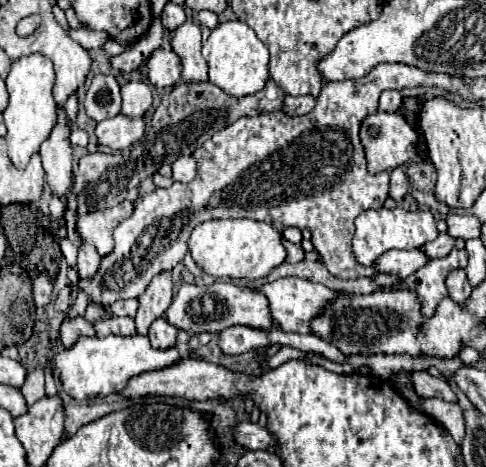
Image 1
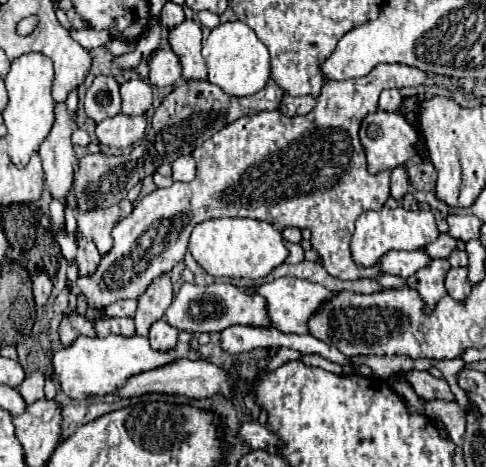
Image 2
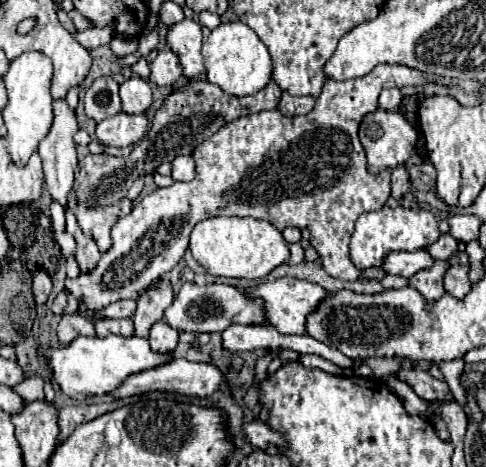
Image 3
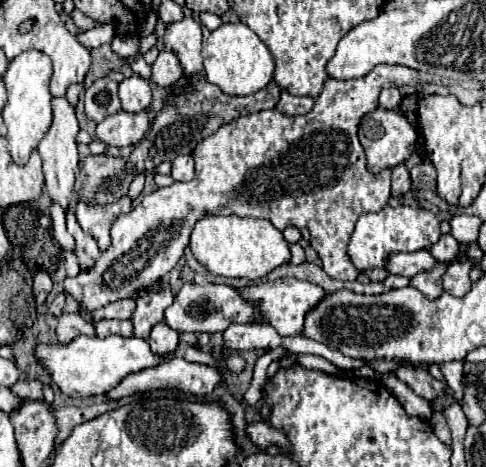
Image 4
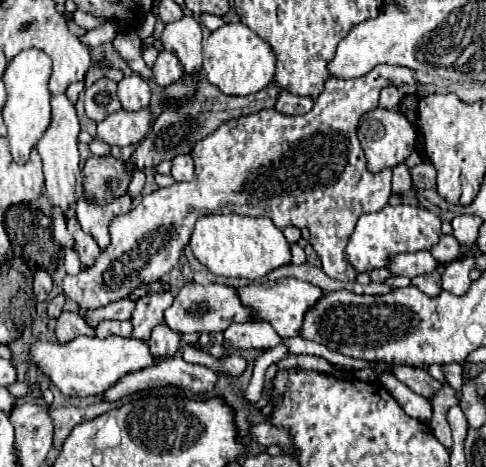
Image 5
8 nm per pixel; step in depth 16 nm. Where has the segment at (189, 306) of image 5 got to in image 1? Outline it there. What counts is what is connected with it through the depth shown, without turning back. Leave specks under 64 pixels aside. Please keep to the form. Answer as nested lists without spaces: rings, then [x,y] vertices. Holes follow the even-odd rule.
[[[214,282],[210,286],[182,284],[170,308],[166,310],[166,320],[180,330],[194,330],[196,334],[200,332],[218,334],[228,326],[250,326],[250,328],[270,332],[276,326],[270,314],[268,298],[256,288],[238,286],[234,282]]]

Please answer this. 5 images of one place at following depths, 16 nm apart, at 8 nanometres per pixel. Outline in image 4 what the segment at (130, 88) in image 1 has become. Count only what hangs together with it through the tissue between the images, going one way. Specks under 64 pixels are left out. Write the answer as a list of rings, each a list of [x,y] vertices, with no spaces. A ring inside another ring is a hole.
[[[130,76],[124,82],[120,82],[120,100],[122,100],[122,110],[124,112],[142,112],[150,106],[152,102],[152,92],[146,80],[142,80],[140,76]]]

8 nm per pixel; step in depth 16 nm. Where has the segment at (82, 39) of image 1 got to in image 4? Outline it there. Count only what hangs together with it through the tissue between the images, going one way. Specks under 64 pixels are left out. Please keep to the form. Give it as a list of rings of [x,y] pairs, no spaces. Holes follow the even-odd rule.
[[[114,24],[98,26],[98,28],[92,28],[92,30],[86,30],[86,32],[76,34],[78,42],[80,42],[82,46],[86,46],[88,50],[98,48],[98,46],[102,46],[102,44],[110,44],[114,36],[116,36],[116,28],[114,28]]]

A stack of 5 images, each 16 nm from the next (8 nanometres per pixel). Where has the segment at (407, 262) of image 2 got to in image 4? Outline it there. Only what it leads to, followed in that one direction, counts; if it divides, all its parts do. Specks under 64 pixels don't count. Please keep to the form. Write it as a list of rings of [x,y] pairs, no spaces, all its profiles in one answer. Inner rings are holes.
[[[420,250],[420,252],[396,252],[396,256],[388,256],[388,264],[384,264],[384,270],[388,270],[390,274],[412,278],[418,272],[430,270],[434,266],[434,262],[436,260],[430,256],[428,250]]]

